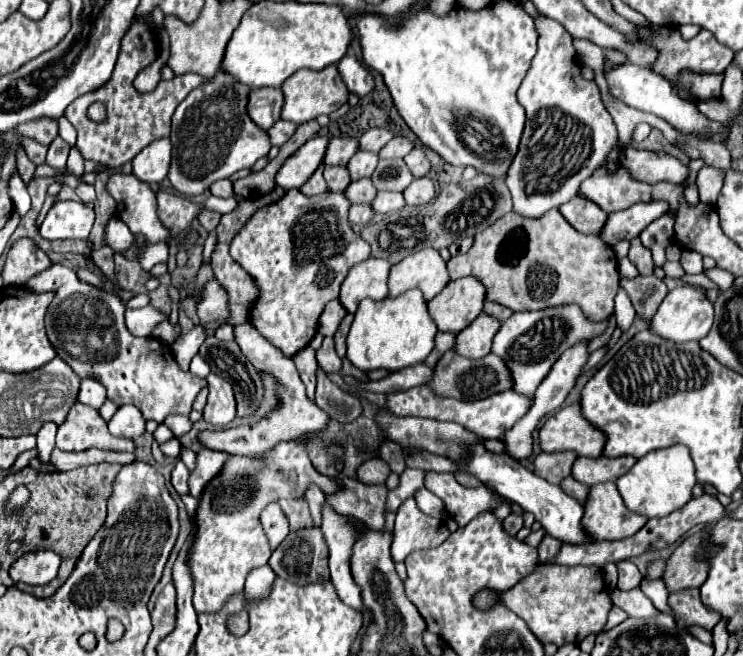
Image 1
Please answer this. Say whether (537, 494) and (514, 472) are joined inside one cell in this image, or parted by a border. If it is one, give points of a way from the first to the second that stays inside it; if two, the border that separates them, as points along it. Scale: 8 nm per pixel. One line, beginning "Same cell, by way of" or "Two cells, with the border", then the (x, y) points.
Same cell, by way of (519, 486)

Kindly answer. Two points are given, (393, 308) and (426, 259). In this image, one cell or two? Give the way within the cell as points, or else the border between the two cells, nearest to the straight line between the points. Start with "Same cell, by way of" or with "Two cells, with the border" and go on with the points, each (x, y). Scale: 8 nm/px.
Two cells, with the border (389, 296), (396, 298), (402, 295), (402, 293), (409, 291), (410, 289), (419, 289), (423, 293), (424, 299), (427, 302)

